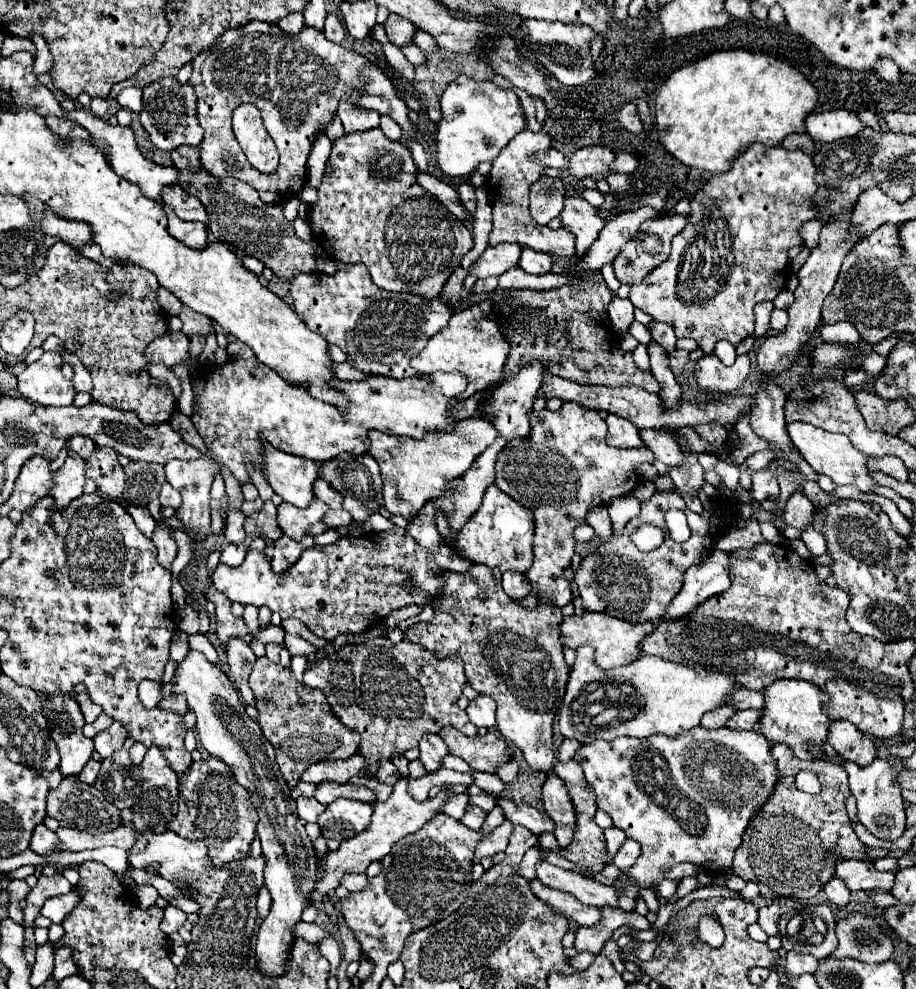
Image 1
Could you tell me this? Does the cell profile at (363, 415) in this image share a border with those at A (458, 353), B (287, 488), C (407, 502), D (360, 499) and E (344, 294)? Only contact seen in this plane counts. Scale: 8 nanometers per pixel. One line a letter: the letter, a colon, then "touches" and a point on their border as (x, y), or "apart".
A: touches (450, 371)
B: touches (278, 450)
C: touches (404, 435)
D: touches (343, 453)
E: touches (392, 377)

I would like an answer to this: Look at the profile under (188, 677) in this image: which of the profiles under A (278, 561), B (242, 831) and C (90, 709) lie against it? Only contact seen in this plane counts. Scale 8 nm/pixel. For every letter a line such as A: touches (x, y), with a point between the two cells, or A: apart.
A: apart
B: touches (240, 787)
C: apart

